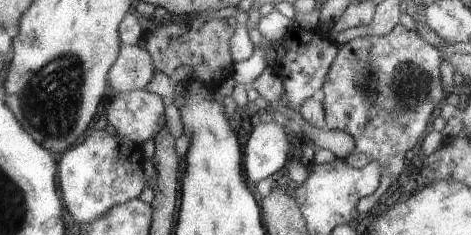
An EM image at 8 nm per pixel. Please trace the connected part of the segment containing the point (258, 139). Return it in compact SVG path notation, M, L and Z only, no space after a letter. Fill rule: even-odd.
M275 121L261 123L250 133L244 148L244 170L252 186L281 171L291 161L290 131Z

